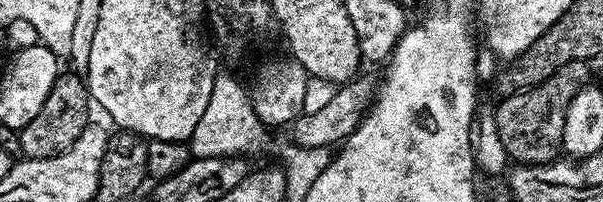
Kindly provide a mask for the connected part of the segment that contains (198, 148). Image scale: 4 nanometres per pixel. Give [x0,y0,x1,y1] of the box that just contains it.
[189,73,266,159]

